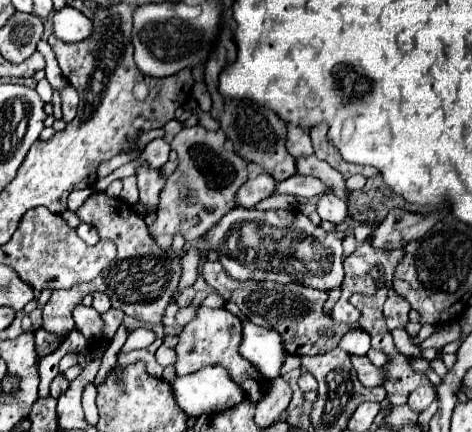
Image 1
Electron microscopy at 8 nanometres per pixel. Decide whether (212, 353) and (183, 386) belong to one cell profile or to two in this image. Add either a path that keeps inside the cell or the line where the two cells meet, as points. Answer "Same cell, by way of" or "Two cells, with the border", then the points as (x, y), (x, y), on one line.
Two cells, with the border (177, 376), (189, 375), (207, 366), (222, 366), (228, 371), (234, 382), (240, 386), (240, 389), (244, 391), (246, 397)

